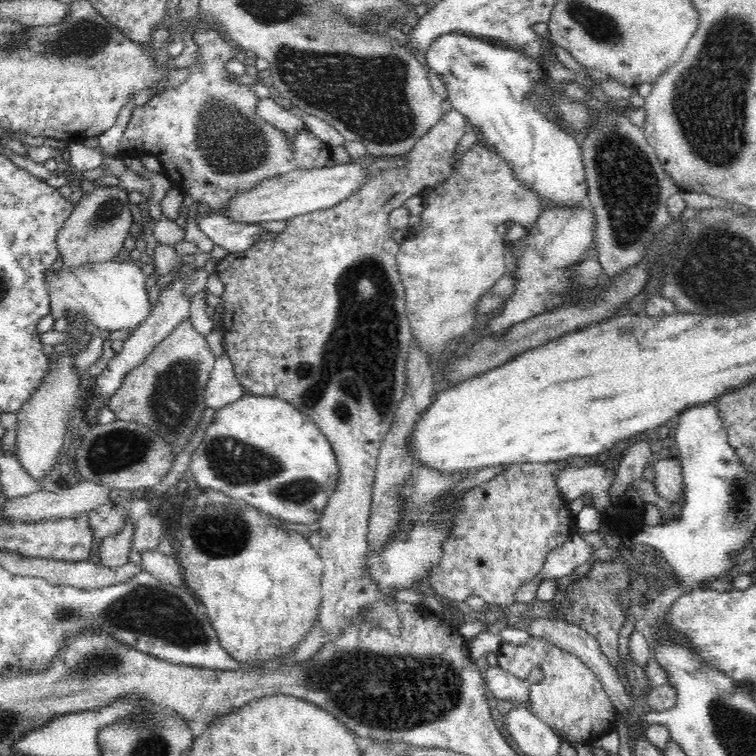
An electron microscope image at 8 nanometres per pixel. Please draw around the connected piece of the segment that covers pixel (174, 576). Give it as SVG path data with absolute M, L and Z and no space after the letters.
M148 549L141 554L142 570L168 584L184 586L183 573L176 553L167 556L158 549Z

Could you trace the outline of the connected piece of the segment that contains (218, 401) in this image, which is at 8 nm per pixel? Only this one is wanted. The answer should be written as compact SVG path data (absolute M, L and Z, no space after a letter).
M224 351L216 359L208 382L205 393L206 408L210 407L214 408L214 410L220 410L241 400L245 395L248 395L248 393L242 383L240 383L240 379L236 377L236 373L232 369L232 361L230 361L230 357Z

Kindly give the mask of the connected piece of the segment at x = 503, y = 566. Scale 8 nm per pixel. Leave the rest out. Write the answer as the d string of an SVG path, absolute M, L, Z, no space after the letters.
M558 461L508 465L491 480L469 488L457 500L459 507L451 520L452 530L441 544L441 559L427 576L428 584L439 599L453 607L474 595L480 596L487 605L509 607L516 602L518 588L540 574L550 550L562 546L573 536L572 525L576 518L570 513L570 504L564 501L556 485L556 474L560 474L568 464L567 461Z

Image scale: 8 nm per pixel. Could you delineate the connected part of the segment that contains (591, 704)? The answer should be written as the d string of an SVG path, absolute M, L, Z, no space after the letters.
M532 637L532 640L528 640L524 645L514 645L514 643L504 641L496 655L498 666L520 680L528 680L535 666L541 666L544 675L542 684L529 686L527 705L512 699L497 702L496 712L503 716L502 719L508 716L514 704L519 703L519 706L533 712L534 716L549 724L562 739L566 738L566 741L586 745L592 745L593 742L616 729L615 706L607 697L598 677L578 656L540 637Z

